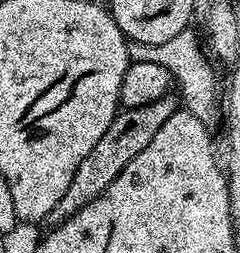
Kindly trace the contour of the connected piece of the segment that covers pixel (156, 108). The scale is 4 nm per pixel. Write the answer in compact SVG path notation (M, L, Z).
M165 97L152 101L150 105L126 107L116 114L114 121L110 121L110 129L106 129L106 133L102 133L98 145L94 145L94 149L90 149L90 153L86 153L86 161L82 161L82 165L78 165L78 170L70 180L70 189L66 189L66 193L62 193L62 201L58 201L58 205L54 205L54 209L50 209L46 220L49 228L56 228L60 223L74 217L74 213L78 213L78 209L90 205L90 201L94 201L94 197L106 193L106 189L110 189L110 185L114 185L114 177L118 177L118 173L122 173L122 169L126 169L126 165L130 165L130 161L134 161L134 157L138 157L138 153L142 153L142 149L146 149L146 145L150 145L150 141L154 141L158 129L162 129L162 125L166 125L166 121L170 121L172 114L177 111L178 103L175 98L173 99Z

